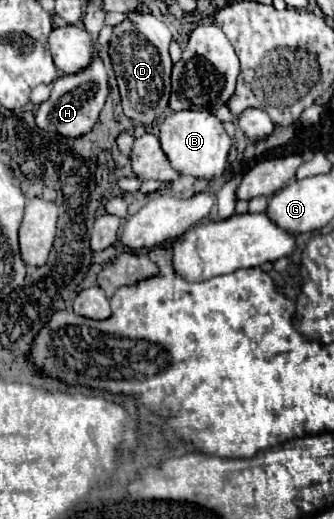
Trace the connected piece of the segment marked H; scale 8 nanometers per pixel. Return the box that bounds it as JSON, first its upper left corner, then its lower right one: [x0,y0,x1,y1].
[36,56,108,136]

